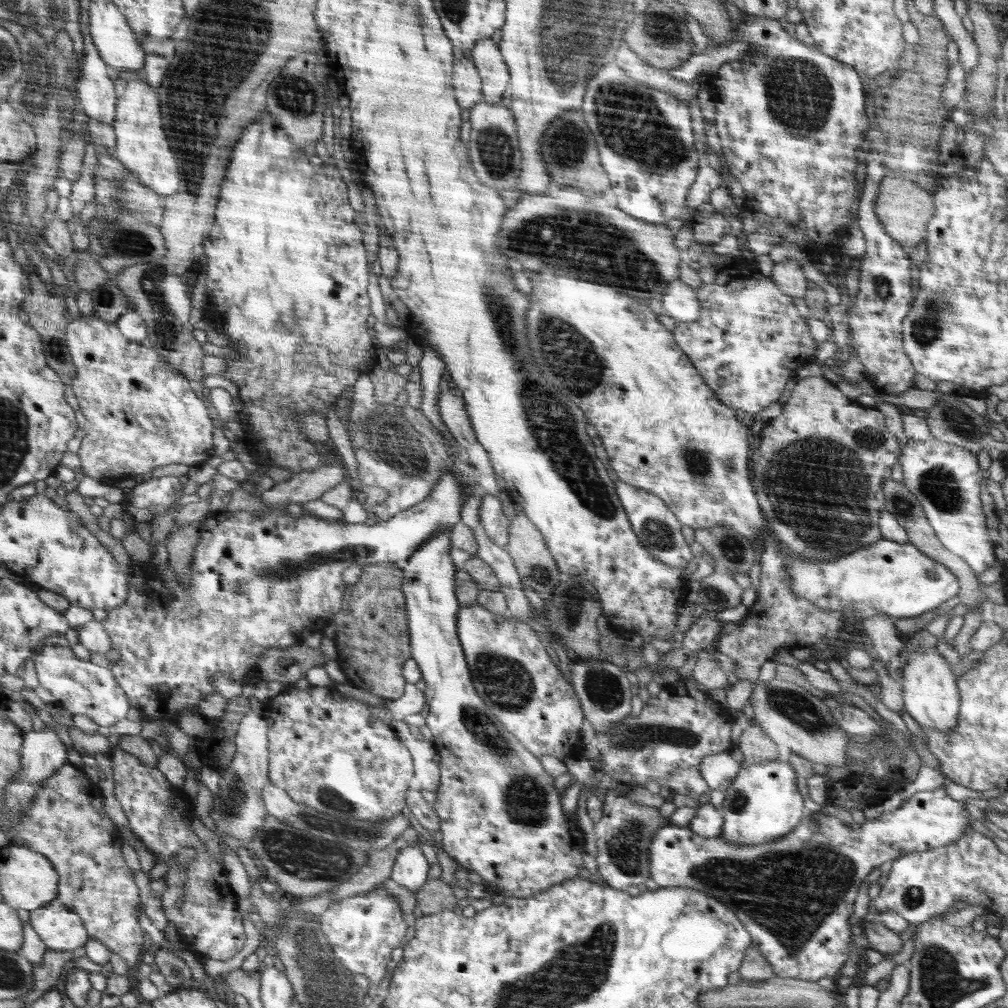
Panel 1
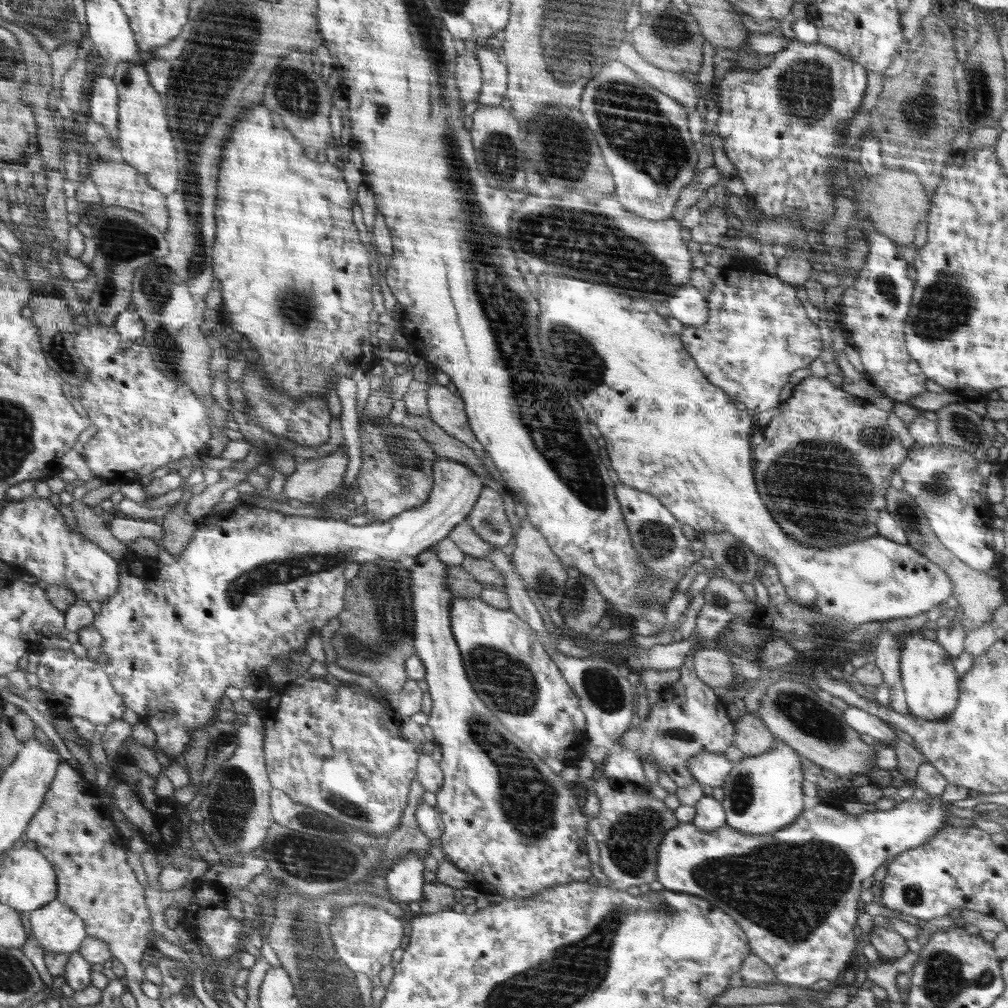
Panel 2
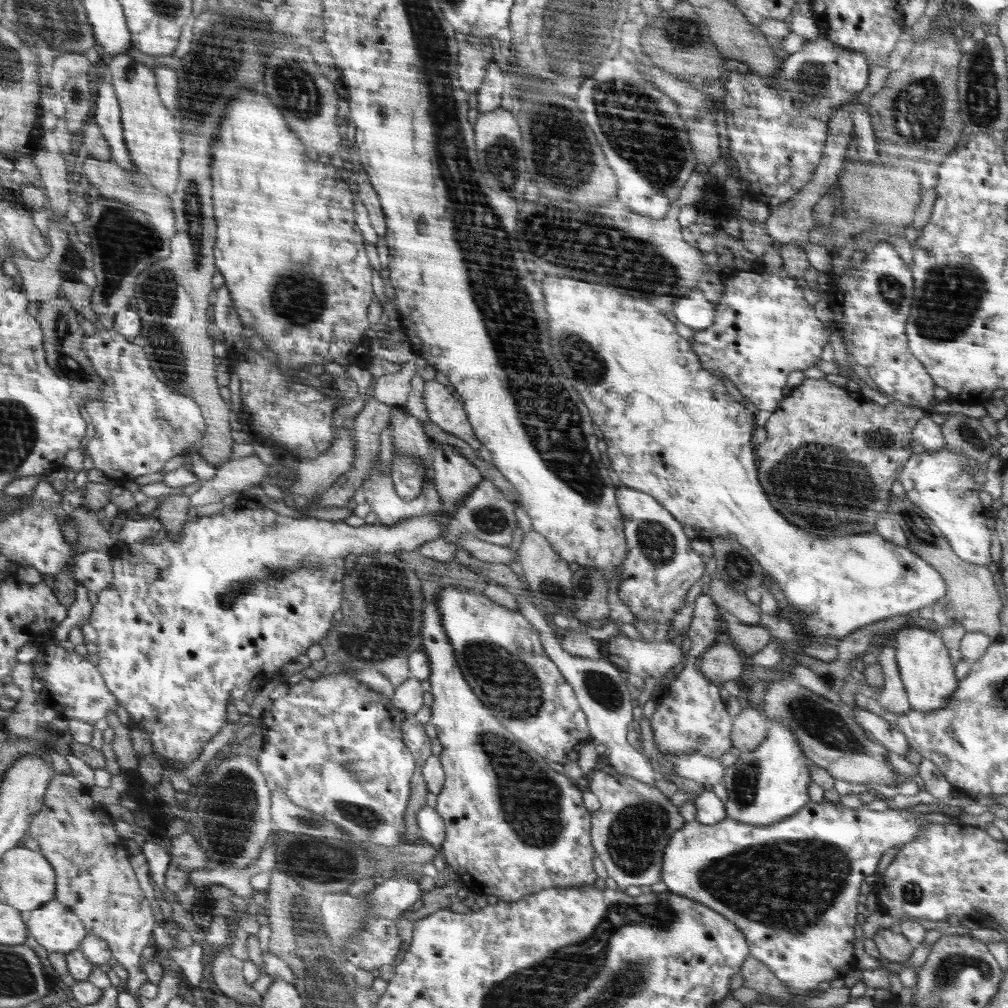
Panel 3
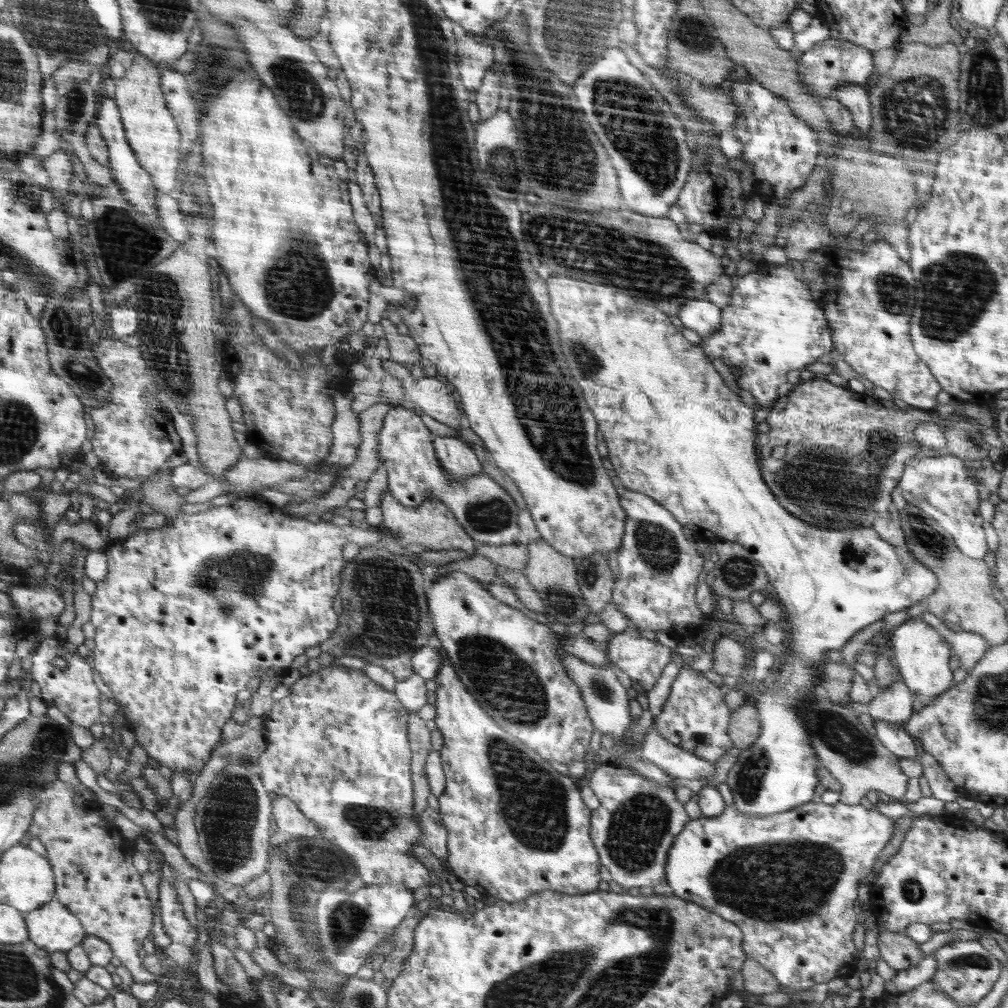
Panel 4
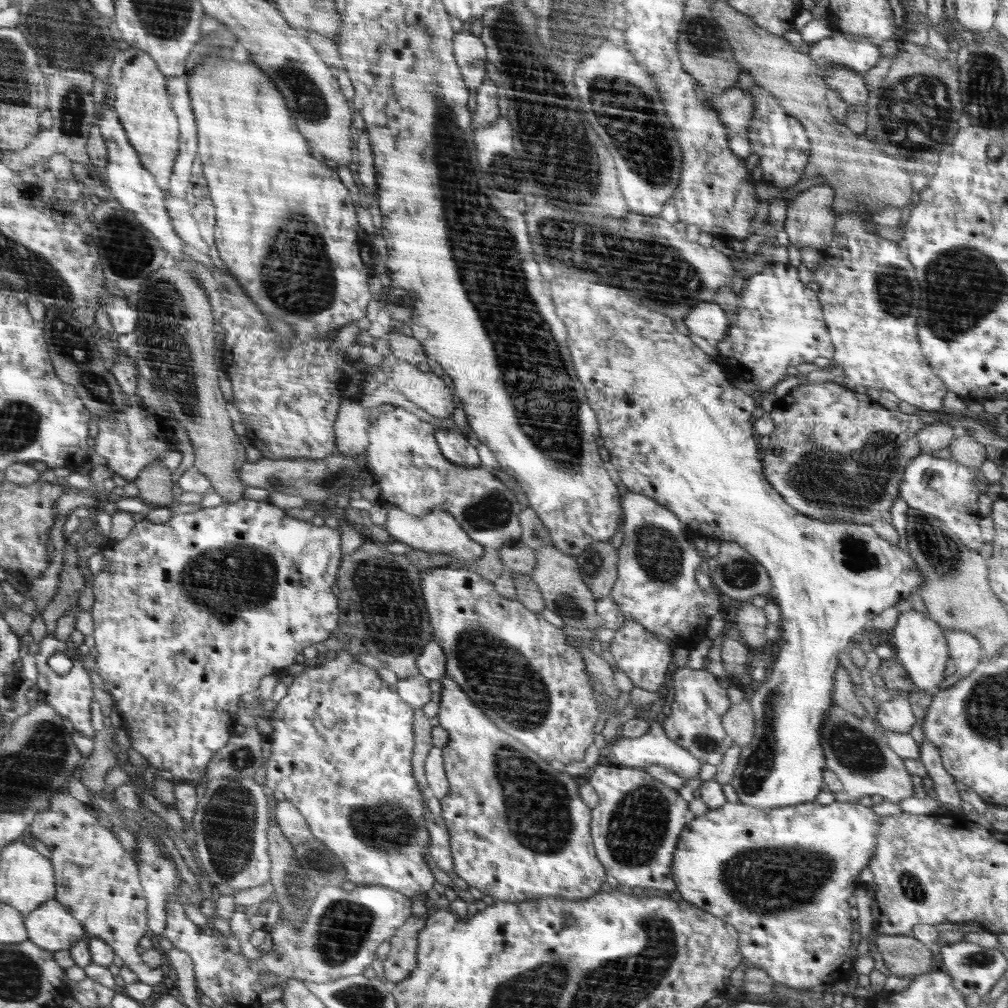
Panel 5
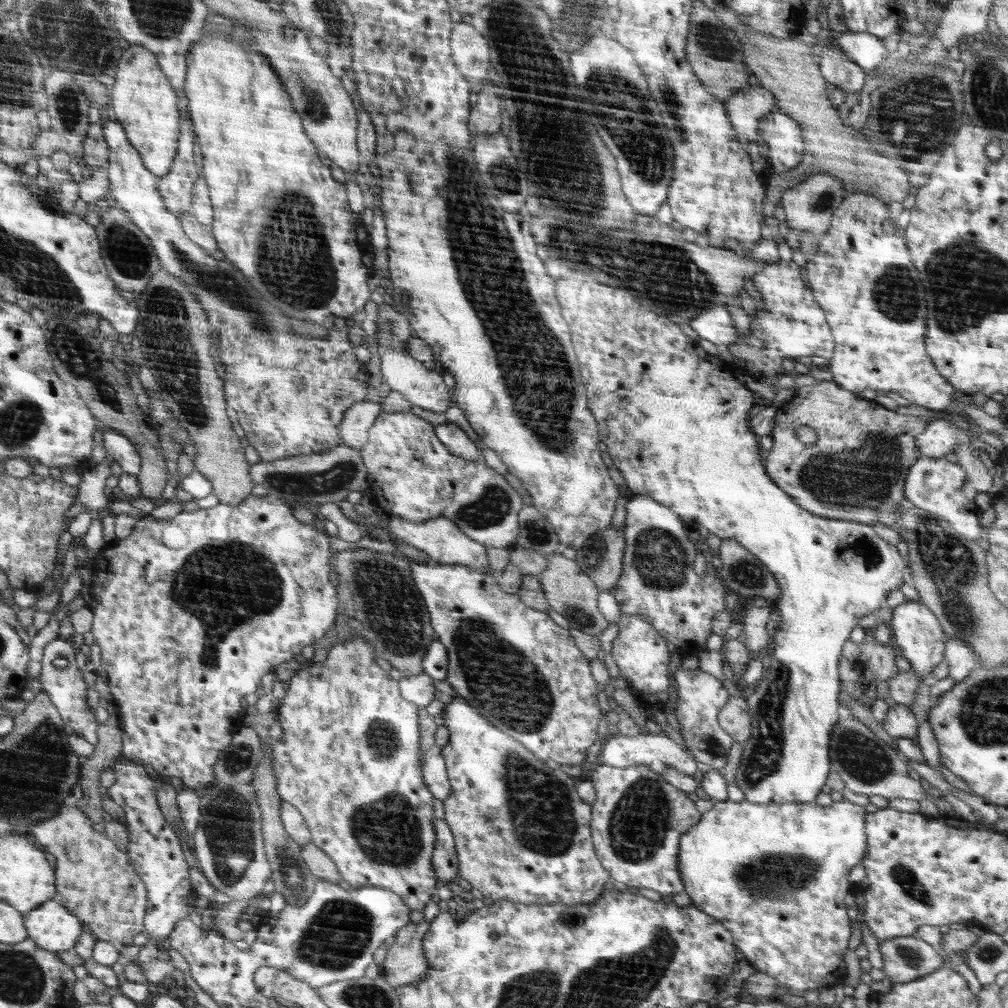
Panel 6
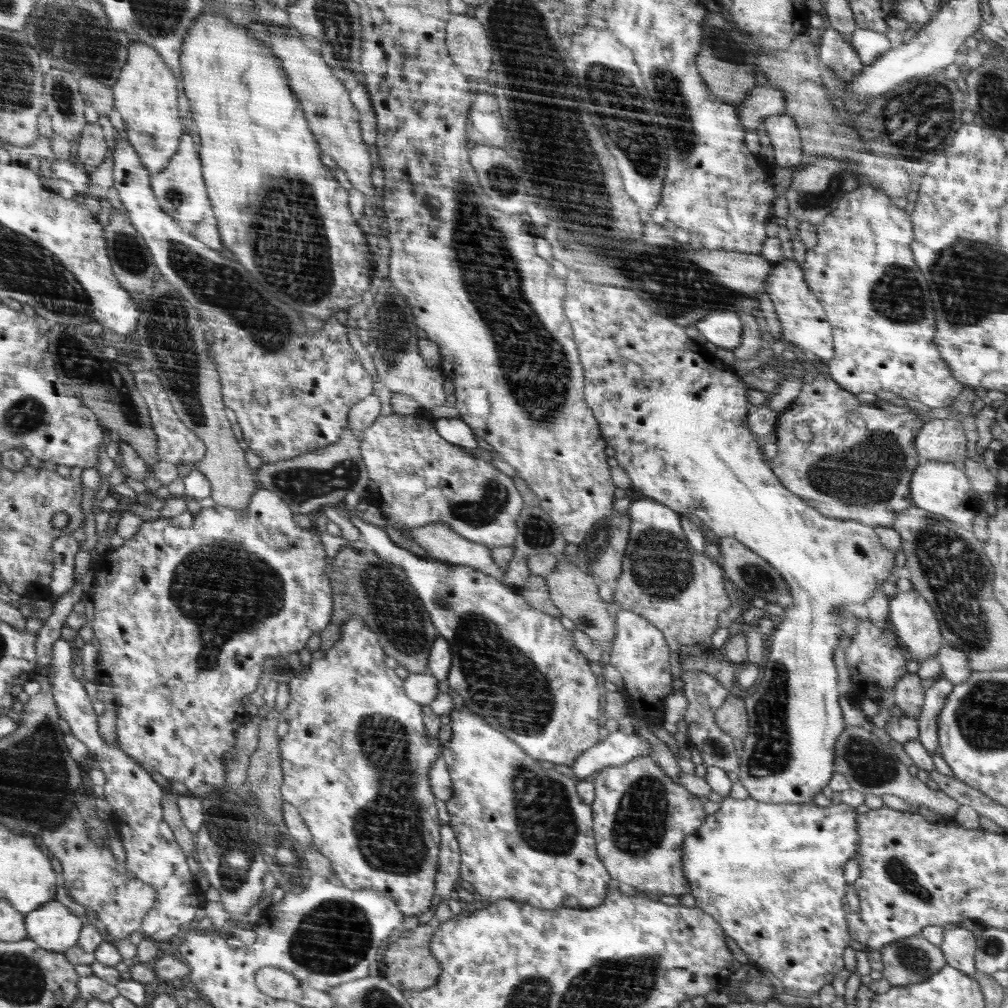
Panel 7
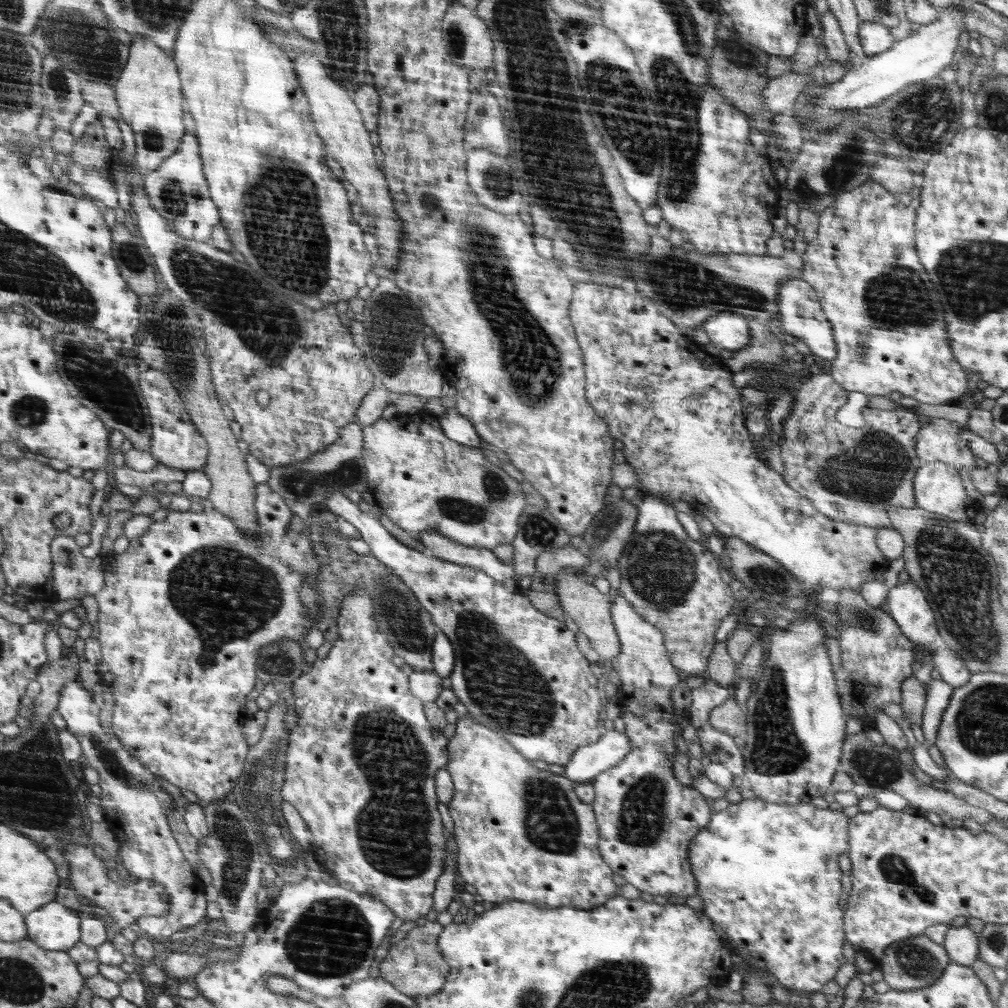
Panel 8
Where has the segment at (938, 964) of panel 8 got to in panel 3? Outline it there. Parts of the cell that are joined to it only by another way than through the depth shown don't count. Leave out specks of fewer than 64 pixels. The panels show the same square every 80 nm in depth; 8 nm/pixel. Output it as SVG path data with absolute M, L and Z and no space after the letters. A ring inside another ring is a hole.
M893 928L879 929L873 937L879 949L881 960L901 965L910 960L916 944L909 941L902 933L897 933Z

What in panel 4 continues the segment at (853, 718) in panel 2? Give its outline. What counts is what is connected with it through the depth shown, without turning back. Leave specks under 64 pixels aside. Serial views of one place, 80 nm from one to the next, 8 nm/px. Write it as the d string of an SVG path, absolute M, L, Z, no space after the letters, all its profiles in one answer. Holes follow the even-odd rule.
M874 719L874 728L876 729L876 738L880 743L896 757L910 758L916 756L916 746L912 736L906 731L890 723L880 722Z

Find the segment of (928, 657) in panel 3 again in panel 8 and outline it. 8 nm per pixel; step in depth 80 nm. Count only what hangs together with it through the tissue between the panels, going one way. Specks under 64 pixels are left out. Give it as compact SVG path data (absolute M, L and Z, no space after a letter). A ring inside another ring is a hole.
M910 579L908 583L898 582L895 587L890 589L885 607L908 640L911 640L920 648L928 648L934 642L938 634L934 613L930 608L930 604L928 604L928 600L926 600L926 596L922 594L922 590L918 588L913 580Z

